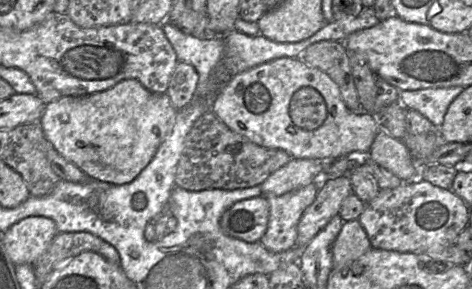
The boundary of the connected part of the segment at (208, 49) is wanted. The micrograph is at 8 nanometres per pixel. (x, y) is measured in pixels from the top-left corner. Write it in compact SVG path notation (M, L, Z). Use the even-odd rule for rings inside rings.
M164 22L162 25L178 60L191 64L199 74L196 98L214 99L230 79L223 68L224 37L197 38L170 22Z

